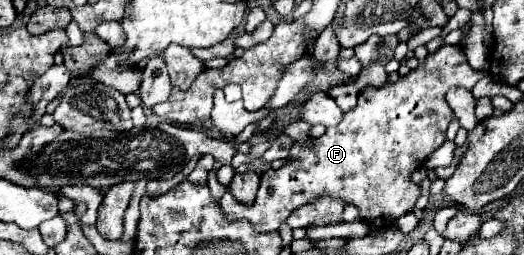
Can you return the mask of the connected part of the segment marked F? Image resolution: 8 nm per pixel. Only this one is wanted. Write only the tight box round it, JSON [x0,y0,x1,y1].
[220,46,486,230]

